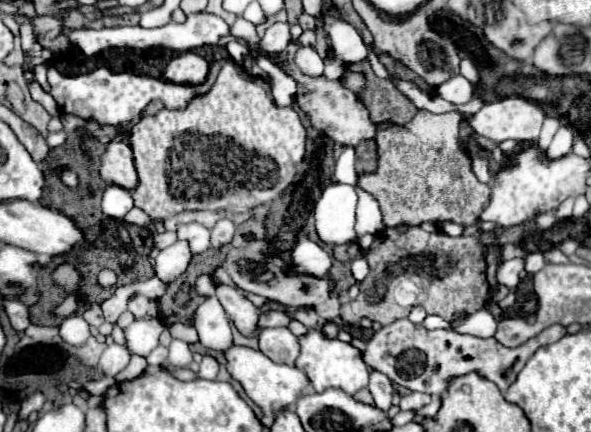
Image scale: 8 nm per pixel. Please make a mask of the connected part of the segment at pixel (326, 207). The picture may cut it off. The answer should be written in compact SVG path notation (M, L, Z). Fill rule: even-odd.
M328 185L314 207L316 231L320 239L334 247L358 239L354 231L358 195L352 185Z

